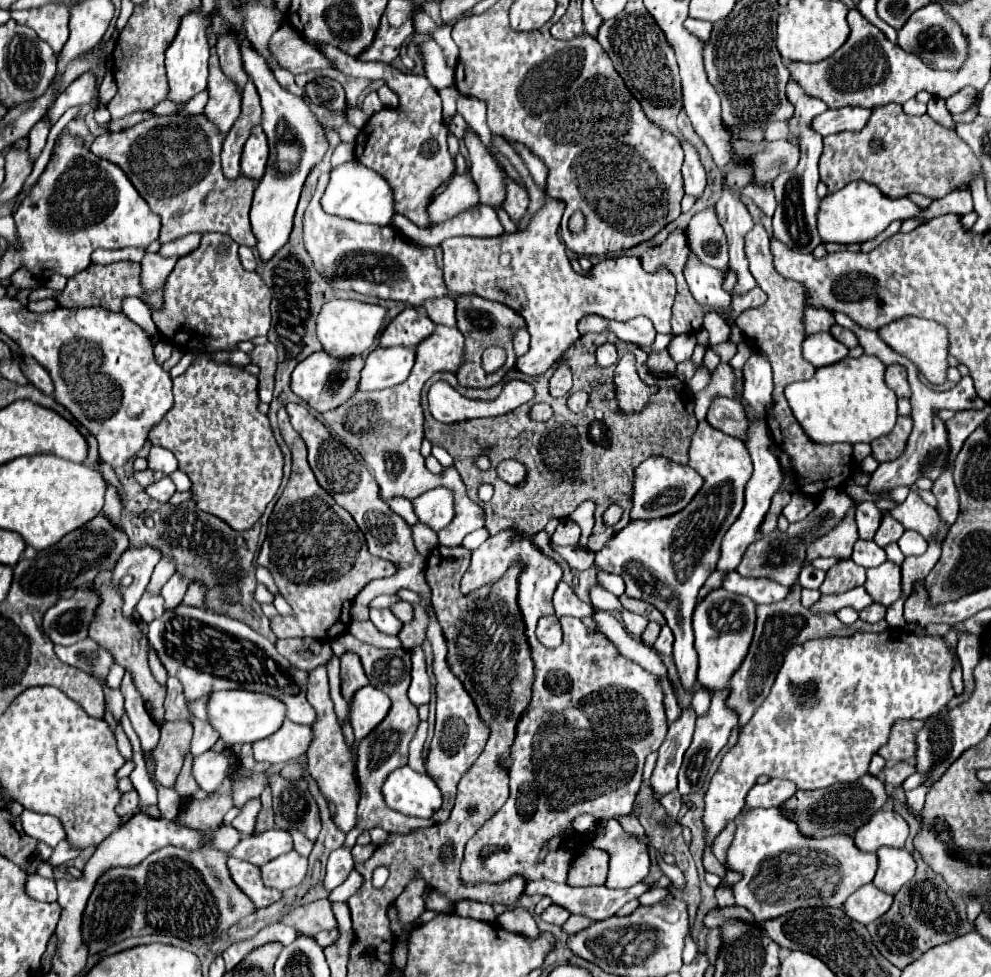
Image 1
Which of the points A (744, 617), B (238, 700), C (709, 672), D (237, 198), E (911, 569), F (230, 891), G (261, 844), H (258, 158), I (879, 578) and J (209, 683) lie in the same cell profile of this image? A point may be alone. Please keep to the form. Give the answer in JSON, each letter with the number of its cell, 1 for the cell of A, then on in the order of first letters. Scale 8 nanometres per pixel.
{"A":1,"B":2,"C":1,"D":3,"E":4,"F":5,"G":6,"H":7,"I":8,"J":9}

